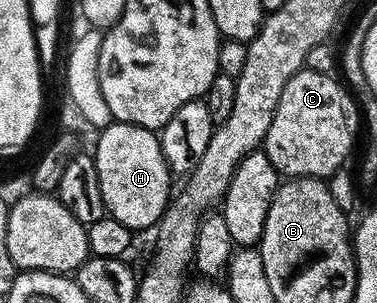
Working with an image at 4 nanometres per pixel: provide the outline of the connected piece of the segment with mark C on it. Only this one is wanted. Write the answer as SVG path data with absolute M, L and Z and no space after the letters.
M304 70L289 78L285 90L281 90L281 102L277 102L269 134L261 145L280 177L330 178L346 165L343 163L351 152L351 135L355 132L351 121L355 112L347 108L347 96L335 79L334 75Z

